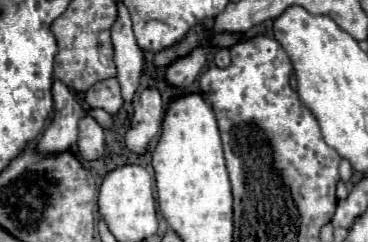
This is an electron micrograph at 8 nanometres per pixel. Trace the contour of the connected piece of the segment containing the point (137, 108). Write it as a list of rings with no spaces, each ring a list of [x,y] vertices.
[[[150,87],[142,91],[140,99],[134,103],[132,125],[126,131],[126,147],[136,155],[144,155],[148,151],[150,141],[160,131],[162,119],[164,119],[164,105],[158,89]]]

